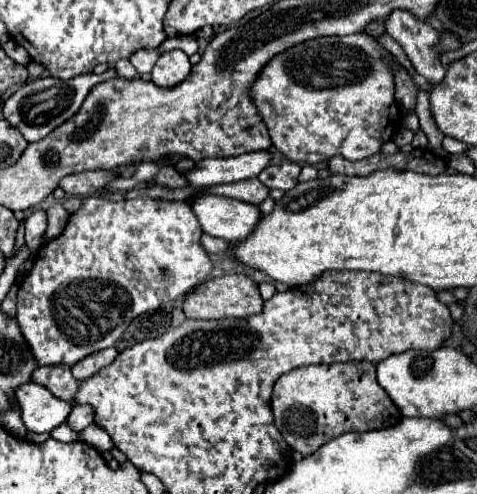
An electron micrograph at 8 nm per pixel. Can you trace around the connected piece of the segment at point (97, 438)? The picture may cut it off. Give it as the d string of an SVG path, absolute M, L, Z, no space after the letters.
M79 433L79 437L81 437L81 441L85 441L87 445L95 447L101 453L109 451L113 445L113 441L107 437L107 433Z

